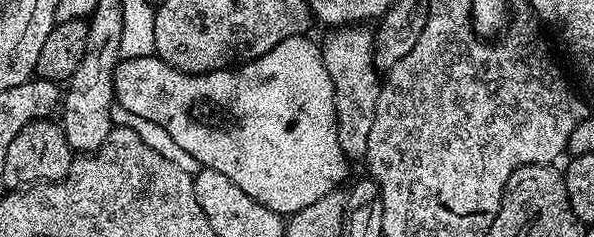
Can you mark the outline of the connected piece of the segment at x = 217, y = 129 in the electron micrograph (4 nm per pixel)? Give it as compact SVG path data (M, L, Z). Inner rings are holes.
M307 35L290 37L277 43L277 47L273 47L273 51L261 55L256 61L250 61L238 67L218 69L212 73L182 73L169 67L169 63L165 63L154 55L123 57L115 69L115 100L118 108L137 115L142 121L165 127L165 131L169 131L169 135L176 141L177 147L189 151L189 155L193 155L193 159L197 159L202 168L221 171L221 175L233 179L233 183L237 183L237 187L241 187L241 191L245 191L245 195L249 195L249 199L257 199L257 203L269 207L277 214L290 215L301 211L303 207L308 207L317 199L321 199L323 195L329 195L330 192L338 190L342 186L342 181L347 177L347 165L349 165L349 158L343 153L338 142L338 121L334 111L334 85L325 69L325 60L322 58L320 46L316 43L314 45L309 38L310 36Z

